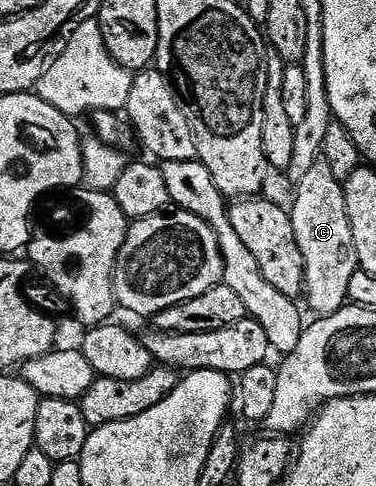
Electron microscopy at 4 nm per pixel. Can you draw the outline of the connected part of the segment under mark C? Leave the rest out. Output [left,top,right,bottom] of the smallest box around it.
[289,159,360,317]

